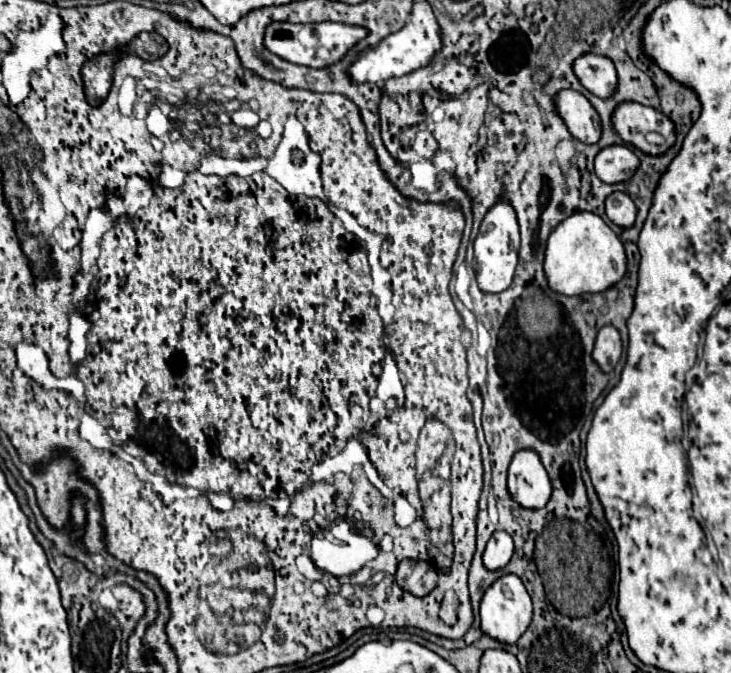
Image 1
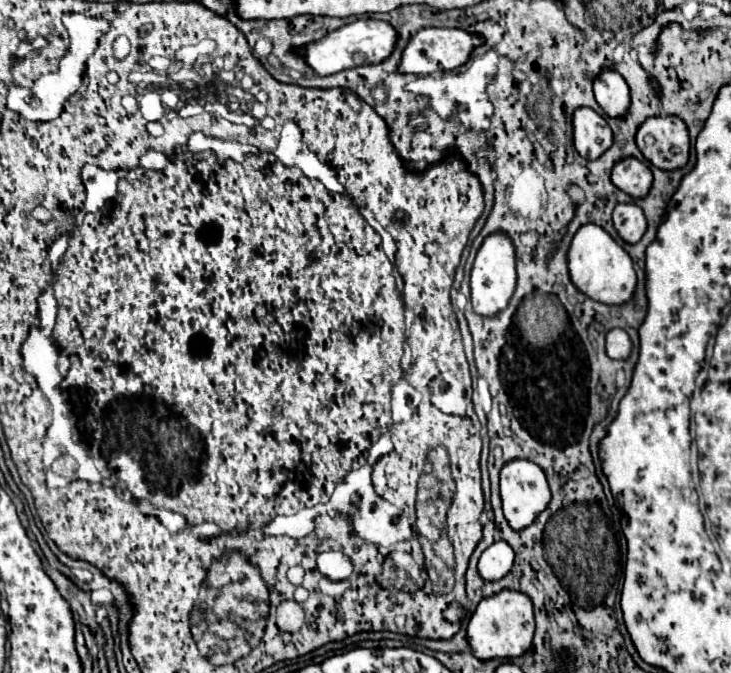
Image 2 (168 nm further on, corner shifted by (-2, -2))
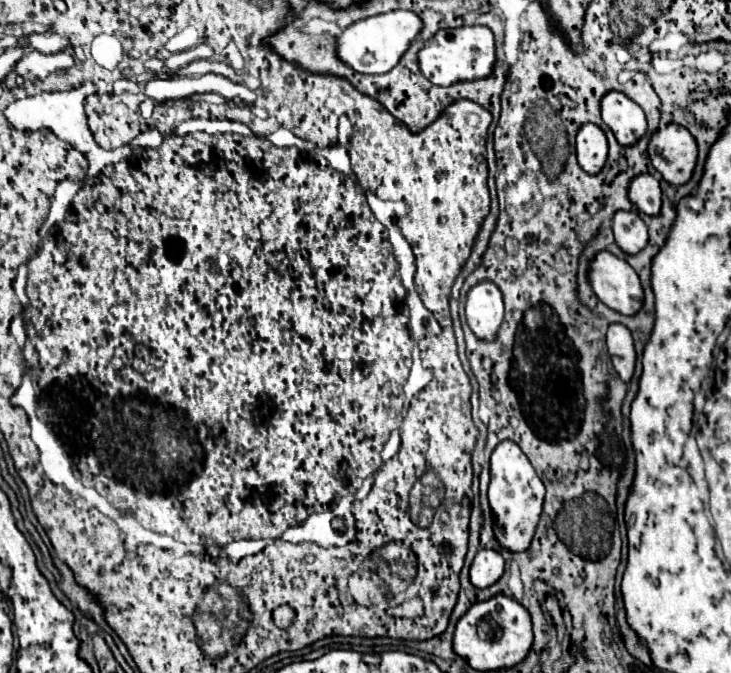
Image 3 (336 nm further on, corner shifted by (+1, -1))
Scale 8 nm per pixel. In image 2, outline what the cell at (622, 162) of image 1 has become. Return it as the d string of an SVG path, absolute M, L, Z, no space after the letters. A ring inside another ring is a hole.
M635 157L621 159L611 171L611 181L631 197L645 197L651 189L651 169Z

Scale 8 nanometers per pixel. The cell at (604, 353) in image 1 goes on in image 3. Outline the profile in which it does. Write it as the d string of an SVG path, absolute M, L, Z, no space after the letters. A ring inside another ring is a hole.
M610 324L606 342L616 372L628 384L636 368L636 350L634 350L634 340L630 330L622 324Z

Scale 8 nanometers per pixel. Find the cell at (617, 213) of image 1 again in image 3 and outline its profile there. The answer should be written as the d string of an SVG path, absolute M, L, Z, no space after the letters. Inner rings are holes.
M616 212L614 238L622 252L634 256L648 244L648 228L636 212Z

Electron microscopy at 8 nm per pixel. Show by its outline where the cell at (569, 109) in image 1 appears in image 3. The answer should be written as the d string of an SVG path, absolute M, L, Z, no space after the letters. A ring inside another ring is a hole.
M584 124L576 136L578 164L588 174L598 174L608 158L606 134L596 124Z

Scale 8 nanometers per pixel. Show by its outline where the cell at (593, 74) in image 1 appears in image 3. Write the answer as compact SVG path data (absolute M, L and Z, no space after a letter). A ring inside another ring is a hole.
M608 92L602 98L602 120L622 146L634 146L646 134L644 110L622 92Z

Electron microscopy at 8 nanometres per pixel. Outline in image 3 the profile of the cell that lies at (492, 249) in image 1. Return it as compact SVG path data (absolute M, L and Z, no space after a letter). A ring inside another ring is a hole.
M480 282L468 292L466 320L480 340L492 342L504 318L504 302L500 290L492 282Z

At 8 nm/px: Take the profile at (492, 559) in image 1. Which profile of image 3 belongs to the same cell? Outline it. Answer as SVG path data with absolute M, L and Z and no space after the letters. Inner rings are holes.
M480 550L470 566L470 582L476 588L492 586L504 574L504 558L496 550Z

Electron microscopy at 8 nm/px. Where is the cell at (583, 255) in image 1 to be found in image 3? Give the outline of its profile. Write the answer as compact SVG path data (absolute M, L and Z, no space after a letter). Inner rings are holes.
M602 250L590 264L590 282L594 294L608 308L634 316L644 302L644 290L638 274L628 262Z

